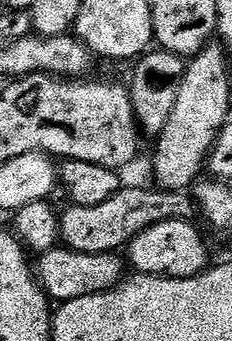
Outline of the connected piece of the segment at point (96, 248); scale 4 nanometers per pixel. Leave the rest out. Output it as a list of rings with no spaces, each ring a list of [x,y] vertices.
[[[124,185],[121,186],[119,191],[113,193],[109,199],[102,201],[102,205],[69,206],[69,211],[65,210],[60,217],[61,244],[67,247],[69,251],[90,253],[91,255],[110,255],[127,248],[133,237],[146,229],[150,229],[150,225],[158,225],[162,221],[170,221],[171,219],[192,221],[197,218],[195,215],[198,215],[198,208],[195,198],[191,194],[149,187],[128,187],[128,185]]]

